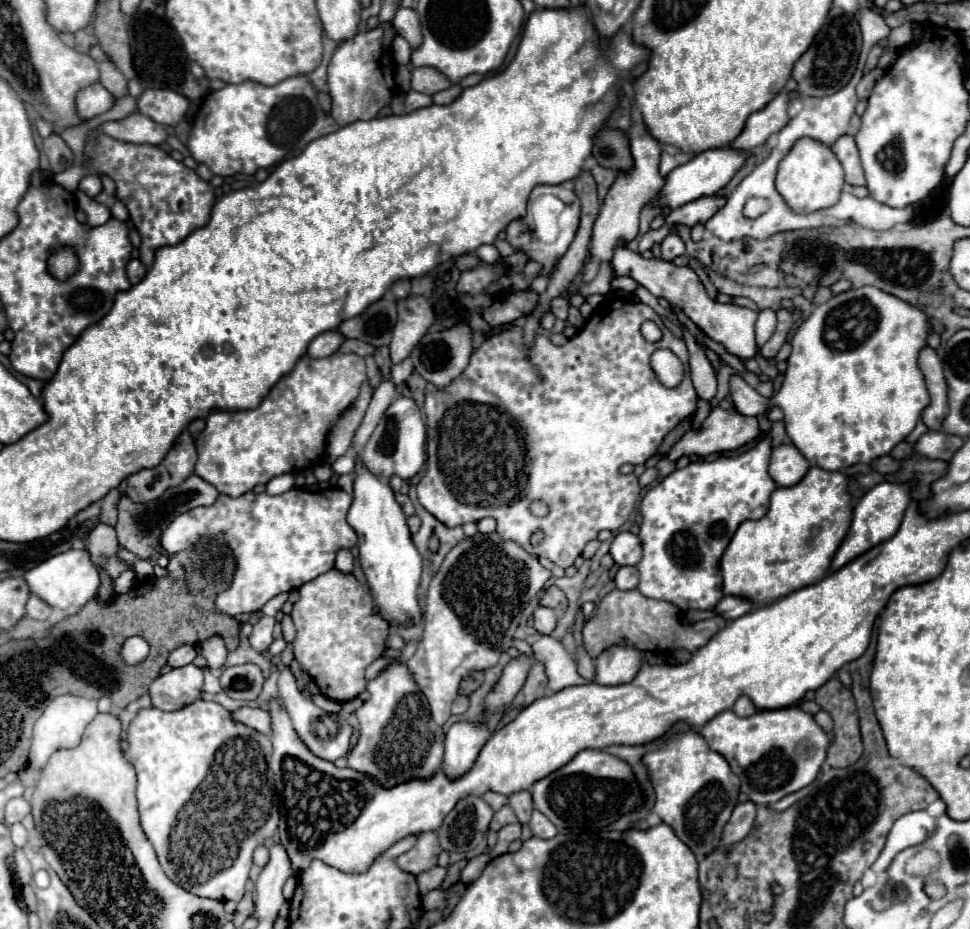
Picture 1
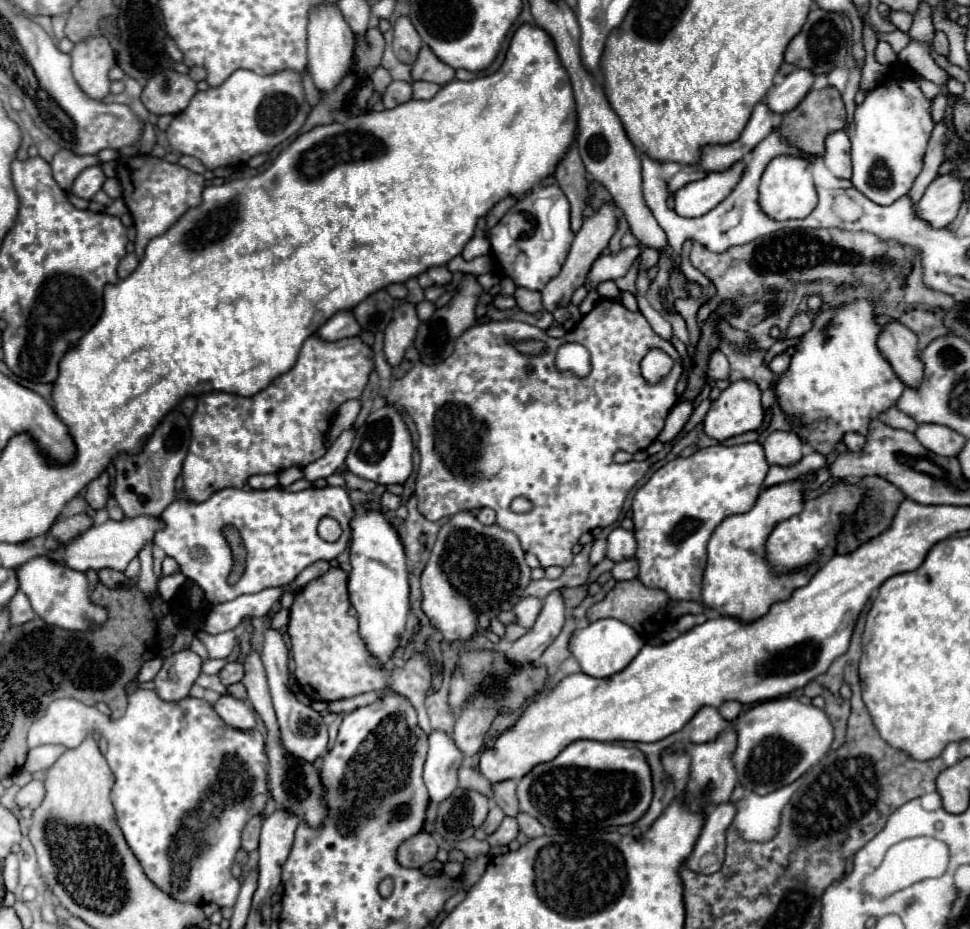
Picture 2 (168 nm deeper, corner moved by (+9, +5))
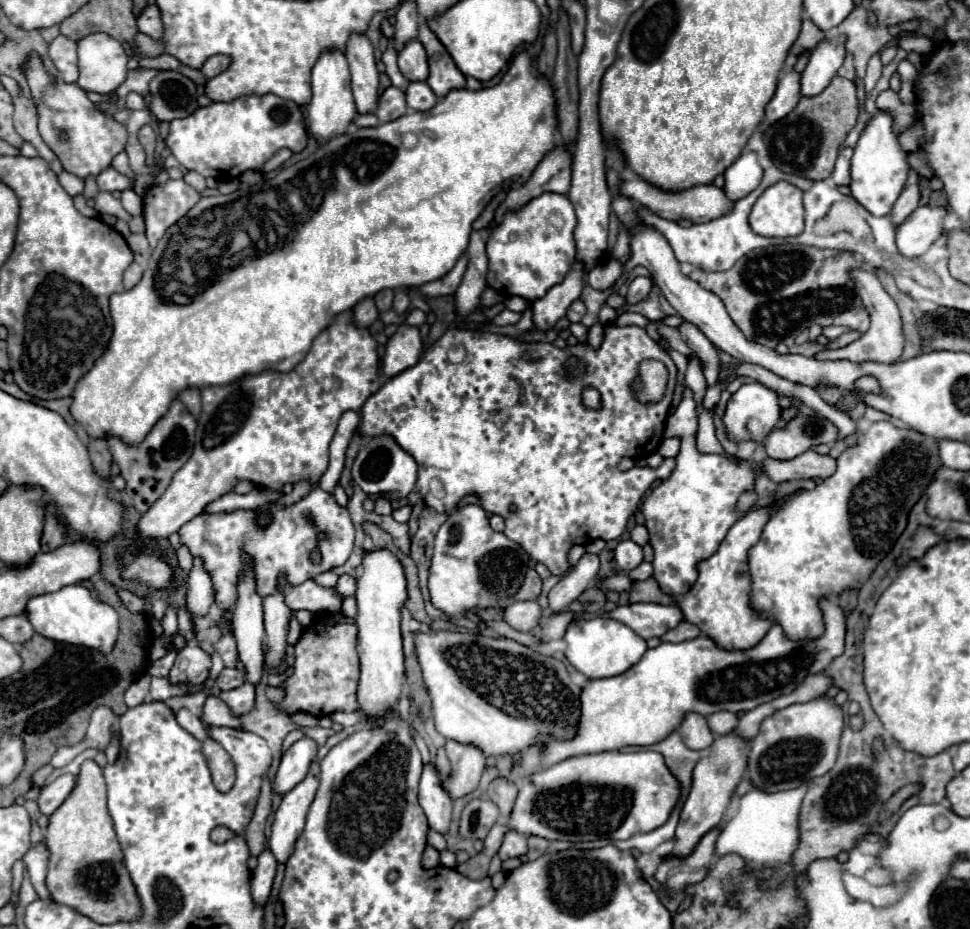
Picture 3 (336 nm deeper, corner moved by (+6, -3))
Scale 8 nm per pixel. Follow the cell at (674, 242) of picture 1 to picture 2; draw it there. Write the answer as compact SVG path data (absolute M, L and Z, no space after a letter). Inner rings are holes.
M645 248L643 252L641 252L641 256L639 256L639 268L641 270L649 270L651 266L655 266L657 264L657 260L659 260L659 252L657 250L649 250L649 248Z

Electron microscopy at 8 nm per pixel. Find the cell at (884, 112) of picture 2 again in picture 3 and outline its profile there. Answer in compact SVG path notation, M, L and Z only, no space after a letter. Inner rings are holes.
M888 110L876 112L866 128L862 130L858 144L854 148L852 156L852 182L850 190L852 196L870 212L876 216L886 216L892 212L894 202L904 190L904 184L908 180L910 164L908 164L908 154L902 150L898 142L898 134L894 132L894 116Z

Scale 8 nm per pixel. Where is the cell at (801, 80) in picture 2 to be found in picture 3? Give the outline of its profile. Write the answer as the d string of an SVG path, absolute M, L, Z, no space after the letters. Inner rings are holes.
M844 36L820 42L820 46L812 50L810 62L800 74L800 94L806 98L818 96L836 76L836 70L842 66L844 56Z

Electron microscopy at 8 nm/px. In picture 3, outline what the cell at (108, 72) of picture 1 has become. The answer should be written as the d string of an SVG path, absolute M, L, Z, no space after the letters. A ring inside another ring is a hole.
M60 35L50 42L50 58L58 68L58 78L76 82L79 77L77 43Z

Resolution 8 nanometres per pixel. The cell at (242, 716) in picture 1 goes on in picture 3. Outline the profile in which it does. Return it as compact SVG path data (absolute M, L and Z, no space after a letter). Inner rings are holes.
M208 696L204 704L204 724L208 726L228 726L228 728L242 728L240 716L236 716L226 702L216 696Z

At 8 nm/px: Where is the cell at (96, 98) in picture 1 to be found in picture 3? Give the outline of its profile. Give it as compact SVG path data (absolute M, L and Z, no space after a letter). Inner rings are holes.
M90 34L78 42L78 86L86 92L112 94L128 72L124 46L108 34Z

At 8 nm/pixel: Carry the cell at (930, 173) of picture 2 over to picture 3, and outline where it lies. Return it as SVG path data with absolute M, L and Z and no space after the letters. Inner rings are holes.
M912 170L910 176L908 176L908 182L906 182L904 192L896 200L894 210L890 214L896 224L902 224L918 208L918 204L920 204L920 184L918 182L920 182L920 174Z

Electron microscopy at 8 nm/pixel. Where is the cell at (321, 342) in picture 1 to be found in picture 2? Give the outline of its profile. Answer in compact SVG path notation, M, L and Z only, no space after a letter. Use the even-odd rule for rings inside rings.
M343 310L325 322L323 330L319 330L319 336L325 340L341 340L347 336L357 336L359 332L361 326L353 318L353 310Z

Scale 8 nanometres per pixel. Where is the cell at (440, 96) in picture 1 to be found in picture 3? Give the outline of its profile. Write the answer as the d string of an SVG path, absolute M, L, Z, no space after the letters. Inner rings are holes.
M410 82L406 90L406 102L412 110L430 110L436 104L436 94L426 82Z

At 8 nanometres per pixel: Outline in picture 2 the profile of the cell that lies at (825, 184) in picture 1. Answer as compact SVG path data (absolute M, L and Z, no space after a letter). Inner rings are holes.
M779 156L769 162L759 184L759 206L773 220L803 220L817 206L811 164L805 158Z

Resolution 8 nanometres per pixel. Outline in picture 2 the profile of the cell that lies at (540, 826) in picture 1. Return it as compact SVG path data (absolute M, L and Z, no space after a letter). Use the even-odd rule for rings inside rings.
M519 814L517 816L517 822L519 822L519 830L525 834L525 836L529 836L529 838L539 838L539 836L543 836L545 834L545 828L541 826L541 822L537 822L533 816L529 816L529 814Z

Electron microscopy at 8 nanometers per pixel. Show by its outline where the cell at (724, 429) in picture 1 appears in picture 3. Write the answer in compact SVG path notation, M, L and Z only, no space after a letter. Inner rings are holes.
M760 382L744 384L744 386L740 386L738 392L734 392L730 396L722 422L724 422L724 428L726 428L730 440L734 440L734 442L744 442L744 440L762 442L778 426L778 422L780 422L778 394L774 390L768 390Z

